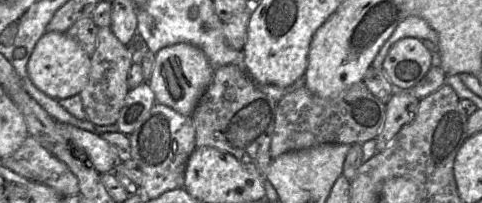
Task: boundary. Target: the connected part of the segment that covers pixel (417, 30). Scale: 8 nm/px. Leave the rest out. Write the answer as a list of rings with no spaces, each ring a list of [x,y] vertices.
[[[409,16],[398,24],[392,35],[379,50],[371,66],[377,69],[382,69],[383,62],[391,46],[396,41],[405,37],[414,37],[421,40],[431,53],[432,51],[425,42],[425,39],[432,41],[436,46],[438,46],[439,43],[437,32],[424,19],[418,16]]]

